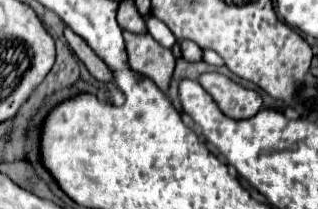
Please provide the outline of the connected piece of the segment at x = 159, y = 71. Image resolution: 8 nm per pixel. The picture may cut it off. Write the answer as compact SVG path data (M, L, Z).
M125 33L127 57L131 71L137 71L153 79L163 91L169 89L175 69L175 57L171 49L161 47L149 33Z

